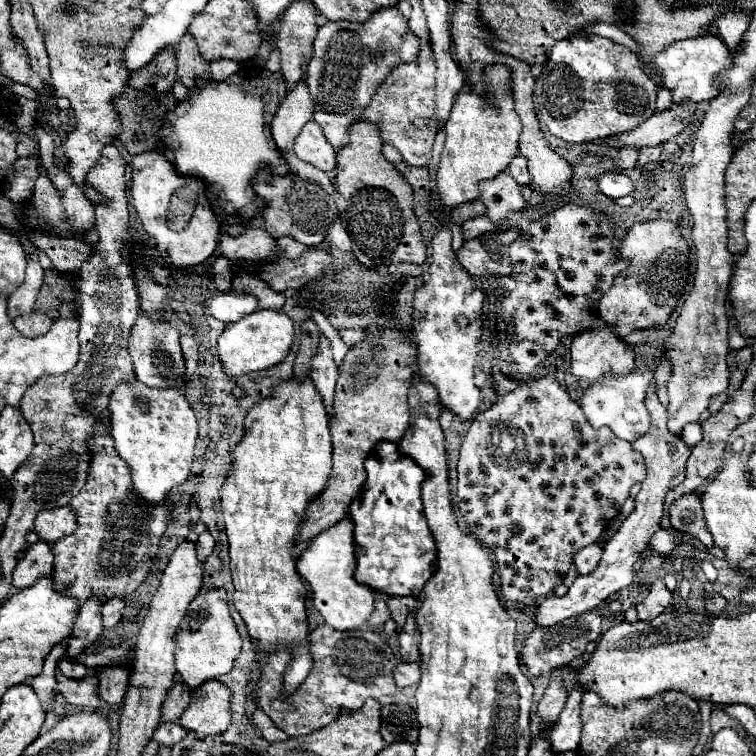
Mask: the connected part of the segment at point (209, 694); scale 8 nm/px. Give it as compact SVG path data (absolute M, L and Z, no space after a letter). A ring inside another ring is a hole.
M207 680L193 690L193 700L179 718L181 726L197 732L197 738L223 734L233 720L231 690L219 680Z

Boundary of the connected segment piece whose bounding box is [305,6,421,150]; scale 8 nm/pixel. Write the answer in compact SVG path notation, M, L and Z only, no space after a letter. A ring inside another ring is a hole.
M391 6L391 8L379 8L365 22L347 22L347 20L327 22L325 26L319 28L317 38L313 42L313 50L315 54L307 66L307 78L305 78L313 104L315 104L313 120L323 128L325 138L331 142L331 146L339 150L341 146L349 142L347 128L361 116L363 108L371 102L371 96L375 94L381 80L401 62L409 64L417 60L419 50L421 50L421 40L411 32L407 18L395 6Z

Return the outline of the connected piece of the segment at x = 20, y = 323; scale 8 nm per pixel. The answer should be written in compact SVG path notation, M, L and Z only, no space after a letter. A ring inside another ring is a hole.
M31 312L27 316L21 316L21 318L15 318L13 320L15 328L23 334L23 336L41 336L45 334L53 320L47 316L47 314L41 314L41 312Z

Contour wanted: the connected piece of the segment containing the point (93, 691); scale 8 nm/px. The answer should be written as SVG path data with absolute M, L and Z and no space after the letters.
M57 674L57 686L59 686L59 694L73 706L91 708L91 710L101 706L95 676L85 676L83 680L71 680L65 678L63 674Z

